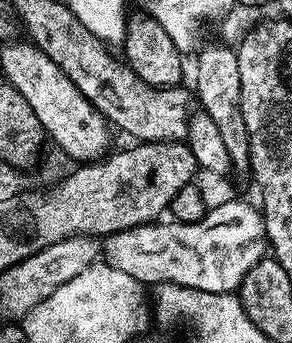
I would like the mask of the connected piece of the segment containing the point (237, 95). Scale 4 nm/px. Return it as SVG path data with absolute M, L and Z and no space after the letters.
M212 44L209 48L201 47L199 49L200 57L196 60L196 92L194 88L194 96L200 99L199 107L214 122L214 126L218 126L218 135L222 137L222 143L226 145L226 150L232 159L233 169L238 173L247 173L250 168L248 159L248 151L250 150L250 138L246 130L246 122L242 118L242 82L244 76L238 74L238 58L236 57L236 48L230 46L227 48L224 44Z

